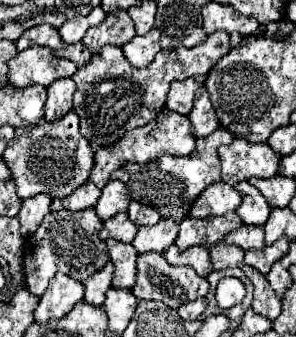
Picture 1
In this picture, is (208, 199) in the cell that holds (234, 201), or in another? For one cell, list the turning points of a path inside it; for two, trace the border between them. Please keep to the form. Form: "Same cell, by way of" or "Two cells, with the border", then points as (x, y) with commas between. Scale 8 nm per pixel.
Same cell, by way of (221, 200)

